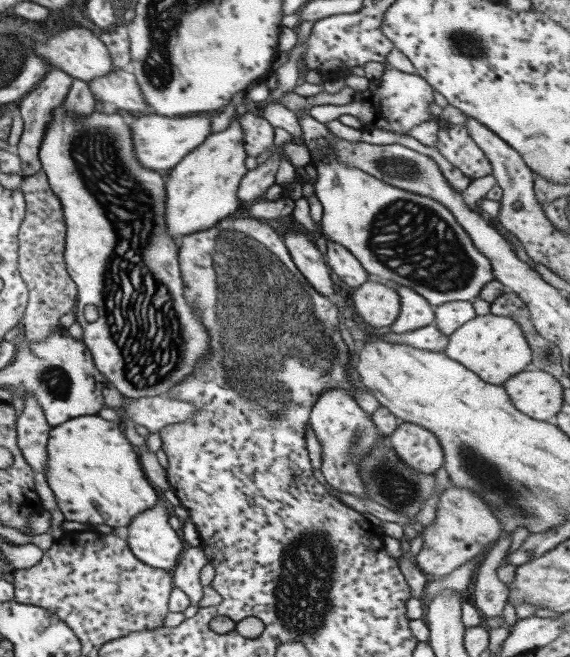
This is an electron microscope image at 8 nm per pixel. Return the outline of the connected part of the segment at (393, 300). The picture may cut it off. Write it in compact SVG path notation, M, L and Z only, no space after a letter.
M366 281L351 299L354 310L373 328L391 326L401 313L400 295L390 284Z

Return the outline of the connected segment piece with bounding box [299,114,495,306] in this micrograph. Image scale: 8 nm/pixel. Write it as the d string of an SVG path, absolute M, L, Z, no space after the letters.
M310 114L301 116L299 123L303 142L311 154L311 163L317 170L315 195L323 206L323 217L318 223L318 229L322 238L326 238L326 243L334 242L344 246L354 254L369 275L374 274L380 280L407 286L421 294L432 306L452 301L473 301L485 284L495 279L490 261L474 247L468 233L443 204L429 196L395 187L358 167L349 167L334 158L332 148L330 155L321 159L321 150L333 142L334 134L326 127L326 123L319 122Z

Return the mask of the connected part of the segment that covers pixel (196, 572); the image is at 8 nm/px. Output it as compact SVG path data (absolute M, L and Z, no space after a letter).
M186 545L180 558L172 568L173 587L180 588L191 600L192 606L198 606L202 598L202 584L199 580L201 568L208 563L208 557L204 554L202 547Z

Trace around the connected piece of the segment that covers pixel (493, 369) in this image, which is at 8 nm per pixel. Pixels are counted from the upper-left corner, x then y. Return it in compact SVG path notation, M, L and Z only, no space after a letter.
M492 312L484 316L476 315L448 337L445 353L474 371L484 382L493 385L503 385L511 376L526 371L526 366L533 359L531 346L516 320Z

